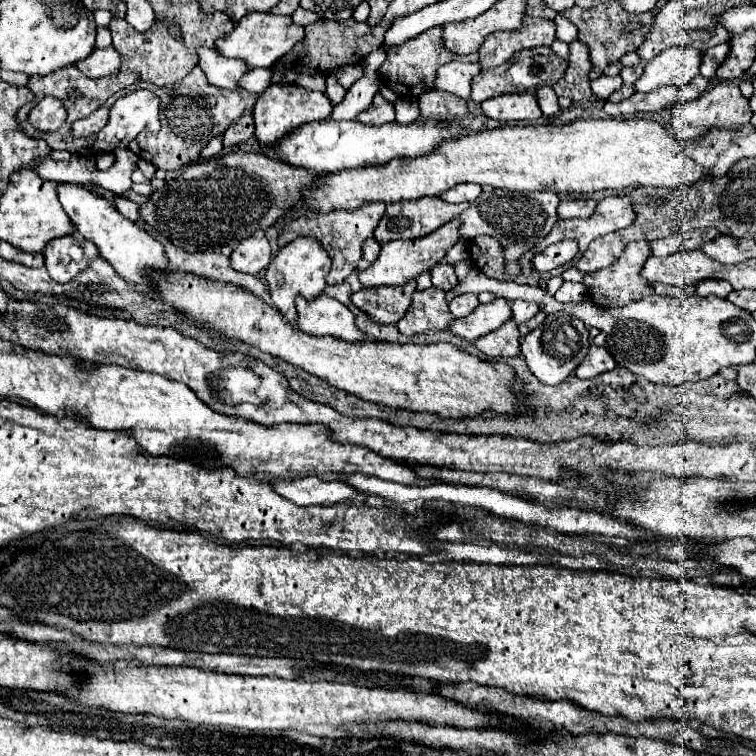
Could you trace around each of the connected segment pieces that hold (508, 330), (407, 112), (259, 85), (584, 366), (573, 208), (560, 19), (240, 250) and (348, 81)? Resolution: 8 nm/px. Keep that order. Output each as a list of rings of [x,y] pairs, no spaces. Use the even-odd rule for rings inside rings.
[[[508,320],[504,326],[494,330],[492,334],[486,334],[484,338],[478,338],[474,346],[486,354],[488,358],[510,358],[520,356],[520,330],[514,320]]]
[[[402,98],[394,104],[394,107],[396,114],[395,121],[398,124],[412,124],[420,116],[417,98],[408,98],[408,100]]]
[[[256,68],[256,70],[248,70],[238,82],[236,86],[240,86],[242,90],[248,92],[262,92],[268,88],[268,78],[270,78],[270,70],[268,68]]]
[[[590,346],[586,358],[576,368],[576,376],[578,378],[596,378],[598,374],[608,372],[612,368],[616,368],[616,362],[610,356],[610,352],[606,348],[602,348],[602,346]]]
[[[564,200],[558,206],[558,218],[588,218],[596,210],[596,200]]]
[[[558,14],[554,18],[554,22],[556,22],[556,38],[558,40],[564,40],[564,42],[576,40],[576,26],[568,18],[564,18],[564,16]]]
[[[246,238],[234,248],[230,256],[230,266],[238,272],[248,272],[248,274],[258,274],[264,270],[270,262],[270,244],[266,238]]]
[[[356,64],[356,66],[344,66],[344,70],[342,70],[342,86],[350,88],[362,76],[364,76],[364,70],[362,70],[360,64]]]

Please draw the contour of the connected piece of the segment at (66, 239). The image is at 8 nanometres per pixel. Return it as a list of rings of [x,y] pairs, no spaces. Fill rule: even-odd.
[[[72,234],[48,242],[42,254],[50,276],[62,284],[70,282],[80,270],[88,266],[92,258],[98,256],[96,246],[92,246],[92,242],[84,242]]]

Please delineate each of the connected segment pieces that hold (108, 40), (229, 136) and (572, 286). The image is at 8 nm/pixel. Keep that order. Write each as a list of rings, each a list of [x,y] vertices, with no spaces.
[[[96,28],[96,48],[108,48],[112,44],[112,34],[108,28]]]
[[[246,112],[236,122],[232,122],[232,126],[226,130],[224,148],[236,146],[240,142],[246,142],[252,136],[254,136],[254,120],[252,120],[252,112]]]
[[[564,282],[558,292],[554,294],[554,298],[558,302],[580,302],[586,298],[586,290],[584,284],[576,284],[576,282]]]

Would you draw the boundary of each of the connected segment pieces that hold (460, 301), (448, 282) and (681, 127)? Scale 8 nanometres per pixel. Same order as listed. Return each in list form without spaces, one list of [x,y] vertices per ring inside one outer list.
[[[462,294],[450,300],[450,312],[454,318],[464,318],[468,316],[476,306],[478,306],[478,296],[476,294]]]
[[[436,264],[432,268],[432,284],[444,292],[452,290],[458,284],[458,278],[454,274],[454,268],[450,264]]]
[[[716,82],[712,84],[700,98],[690,100],[690,102],[682,102],[676,104],[672,108],[672,126],[674,126],[674,136],[680,144],[688,144],[694,142],[696,138],[708,134],[708,130],[718,128],[718,130],[736,130],[742,128],[744,124],[748,124],[752,118],[750,112],[750,104],[748,100],[742,96],[740,88],[734,82]]]

